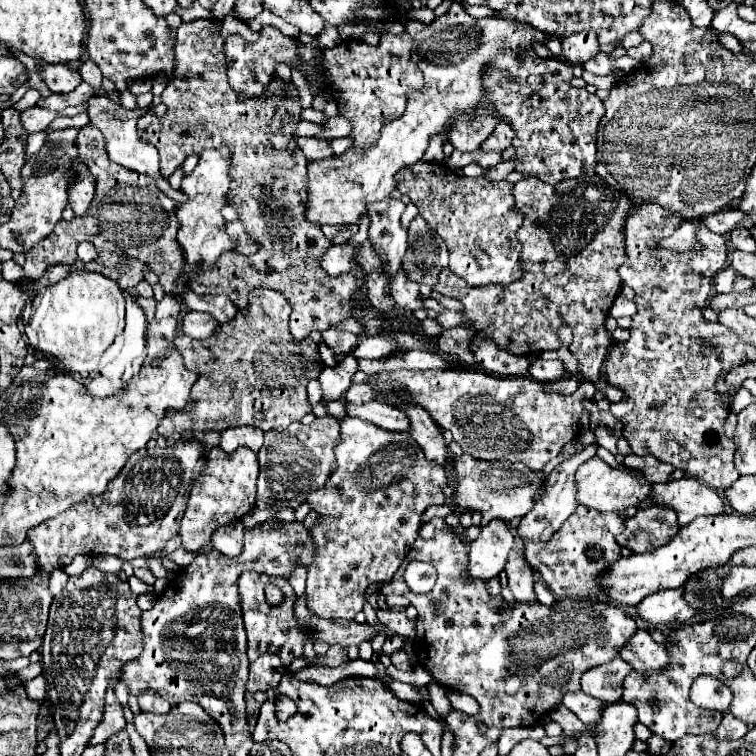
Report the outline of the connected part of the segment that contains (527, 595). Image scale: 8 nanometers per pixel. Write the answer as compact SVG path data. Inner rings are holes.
M513 551L509 555L507 565L505 565L505 573L507 573L507 579L509 579L509 589L515 595L515 601L537 603L537 595L535 595L535 589L533 589L533 583L535 583L533 571L529 569L523 555Z

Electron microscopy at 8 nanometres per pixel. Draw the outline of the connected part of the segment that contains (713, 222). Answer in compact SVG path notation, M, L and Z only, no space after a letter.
M737 211L737 213L717 213L717 215L711 215L711 217L705 217L705 225L709 227L709 231L723 235L723 233L731 231L743 219L745 219L745 215L741 211Z

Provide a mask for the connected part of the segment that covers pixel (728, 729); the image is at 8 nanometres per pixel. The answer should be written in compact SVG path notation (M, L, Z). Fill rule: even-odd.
M725 713L721 725L717 727L717 731L713 731L713 735L719 739L739 739L747 731L749 731L749 727L741 719L737 719L733 713Z

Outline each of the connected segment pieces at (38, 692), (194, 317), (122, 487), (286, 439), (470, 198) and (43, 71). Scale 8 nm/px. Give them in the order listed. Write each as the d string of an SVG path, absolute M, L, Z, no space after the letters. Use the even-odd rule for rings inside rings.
M43 675L35 677L33 681L27 681L27 683L25 683L25 691L27 691L27 697L29 697L29 699L37 701L39 705L43 705L43 703L45 703L45 695L47 695Z
M187 313L183 317L183 333L193 337L193 339L199 339L199 341L205 341L209 337L213 337L219 329L219 323L209 315L209 313Z
M179 441L175 449L155 447L133 453L133 457L125 463L125 469L121 469L115 481L109 483L107 493L97 499L93 497L91 509L81 509L77 505L77 509L43 521L27 533L27 541L35 549L39 569L51 573L53 569L69 565L77 553L89 557L109 553L125 561L133 561L141 555L161 551L165 543L179 533L193 477L197 477L197 469L201 469L201 465L205 465L205 455L197 441Z
M327 415L323 419L315 419L311 425L303 425L301 421L291 423L285 429L273 429L265 433L265 443L259 449L259 489L261 495L273 499L279 507L299 507L307 501L309 493L325 487L329 477L337 469L335 447L341 441L339 419Z
M417 161L397 173L397 187L417 205L419 215L441 235L449 249L449 269L471 287L499 283L509 285L523 277L521 243L515 233L521 215L509 207L513 203L513 183L489 181L487 177L465 177L443 163Z
M39 63L37 65L37 75L47 83L47 87L53 93L67 93L75 89L81 83L81 77L77 71L69 71L65 65L47 65Z

